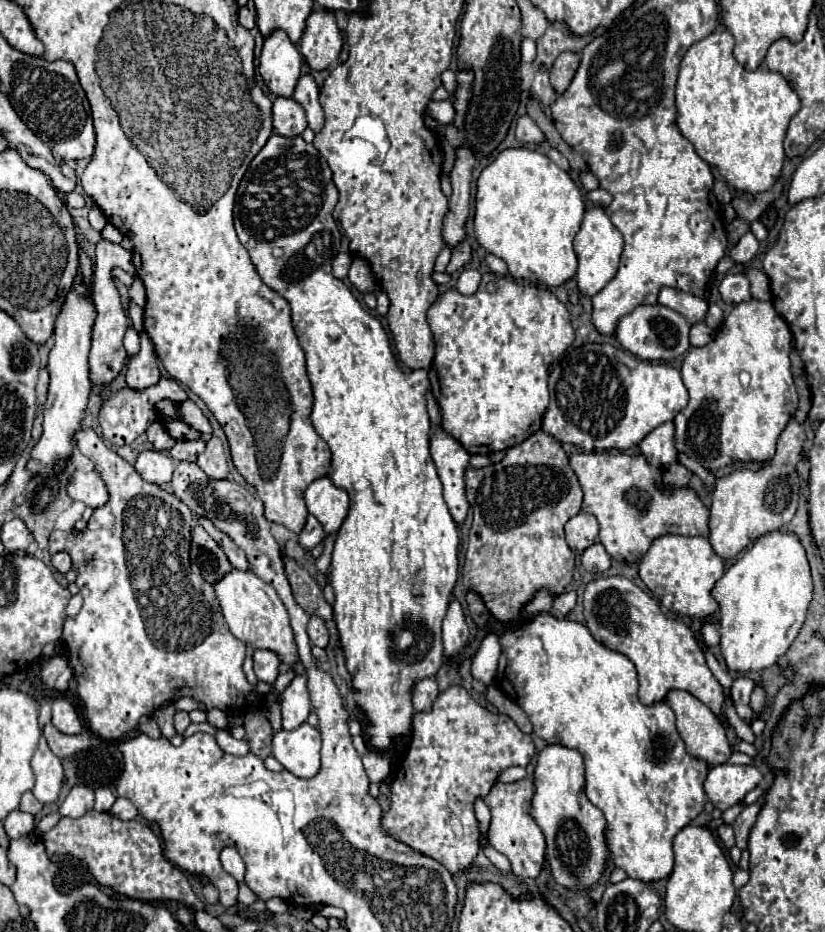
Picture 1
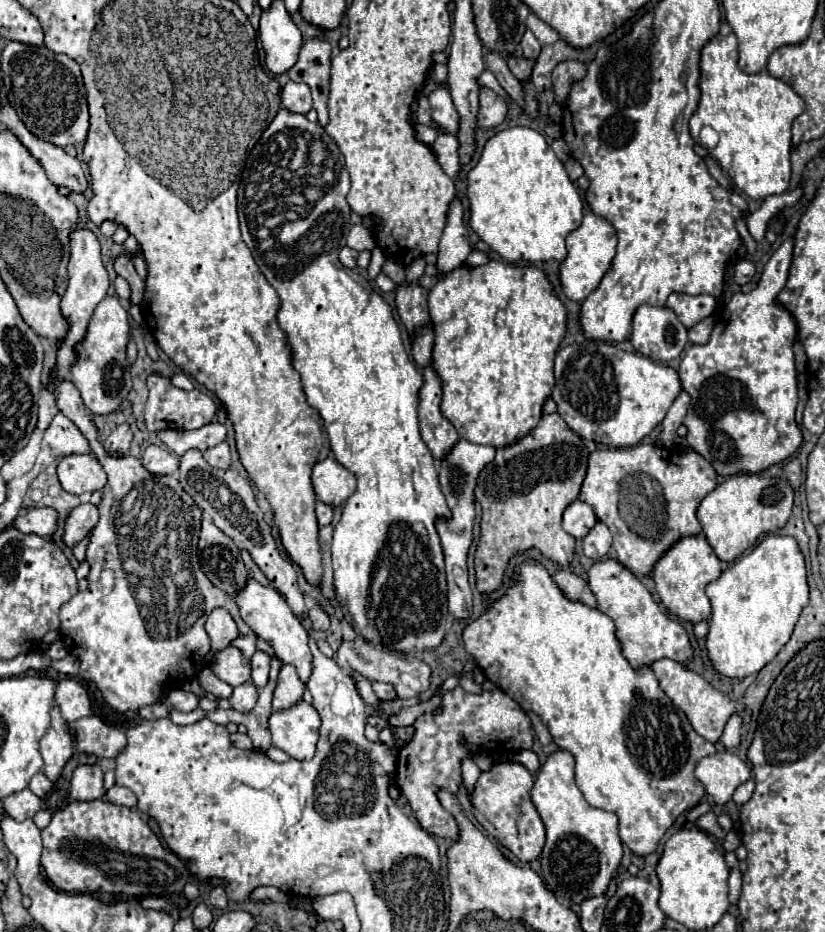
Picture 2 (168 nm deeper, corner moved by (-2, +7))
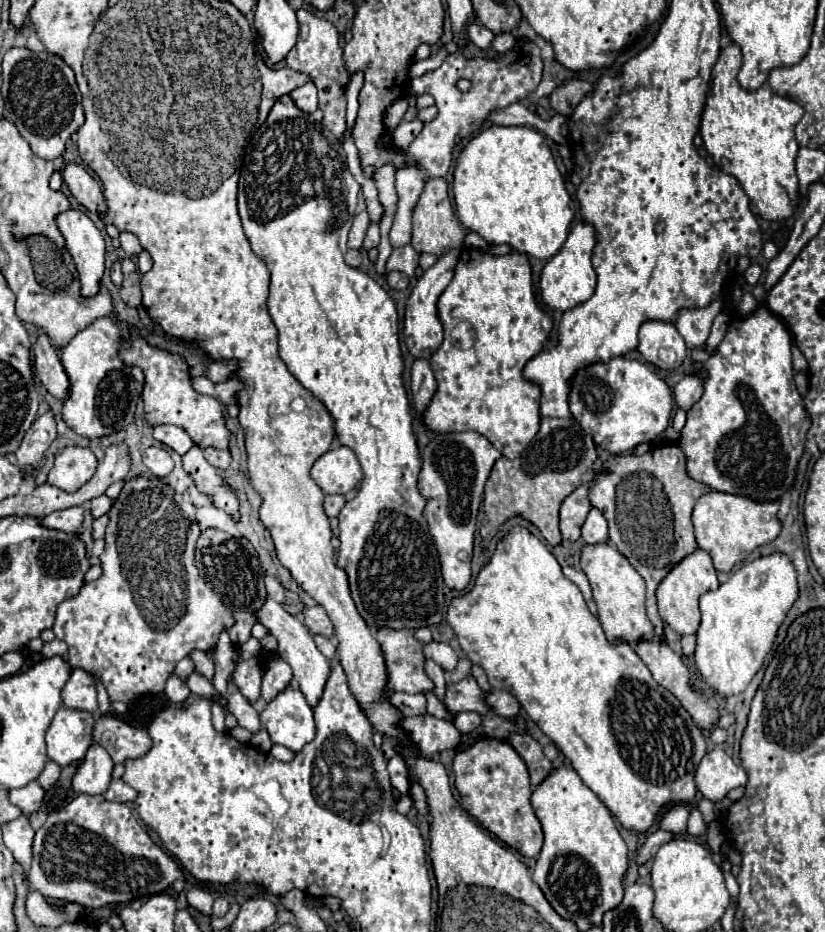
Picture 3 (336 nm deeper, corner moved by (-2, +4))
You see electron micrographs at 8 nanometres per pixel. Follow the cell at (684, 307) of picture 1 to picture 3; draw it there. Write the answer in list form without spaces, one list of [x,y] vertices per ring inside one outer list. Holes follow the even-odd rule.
[[[714,300],[704,308],[682,308],[676,318],[676,328],[688,348],[704,348],[712,320],[722,312],[722,302]]]

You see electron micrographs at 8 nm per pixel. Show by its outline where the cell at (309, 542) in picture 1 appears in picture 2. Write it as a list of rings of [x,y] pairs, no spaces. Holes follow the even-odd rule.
[[[316,501],[316,517],[318,517],[320,527],[328,525],[328,523],[332,521],[332,515],[334,515],[332,505],[326,505],[326,503],[322,503],[322,501]]]

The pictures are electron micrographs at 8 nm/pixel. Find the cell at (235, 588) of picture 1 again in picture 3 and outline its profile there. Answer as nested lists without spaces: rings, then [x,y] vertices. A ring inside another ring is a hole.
[[[266,598],[266,602],[262,604],[260,610],[254,612],[256,622],[260,622],[264,628],[268,628],[268,634],[274,636],[278,640],[278,654],[282,660],[286,660],[292,666],[294,672],[294,680],[300,684],[300,690],[304,694],[304,698],[308,700],[310,706],[316,706],[316,702],[320,700],[320,694],[324,690],[330,666],[328,660],[318,652],[312,634],[308,632],[308,628],[304,624],[298,622],[298,618],[294,618],[292,614],[288,614],[282,604],[274,602],[272,598]]]

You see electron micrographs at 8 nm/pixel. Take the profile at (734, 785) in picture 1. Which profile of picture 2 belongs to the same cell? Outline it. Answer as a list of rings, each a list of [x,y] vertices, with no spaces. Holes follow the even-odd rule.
[[[718,751],[716,755],[704,757],[698,765],[694,775],[704,785],[706,793],[718,803],[724,805],[732,799],[732,793],[738,785],[750,779],[752,771],[748,763],[744,763],[736,753]]]

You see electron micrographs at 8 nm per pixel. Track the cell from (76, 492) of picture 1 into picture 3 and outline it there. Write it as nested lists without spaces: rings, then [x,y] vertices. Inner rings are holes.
[[[68,446],[56,454],[54,468],[48,474],[48,484],[66,492],[76,492],[94,476],[96,466],[98,460],[88,448]]]

